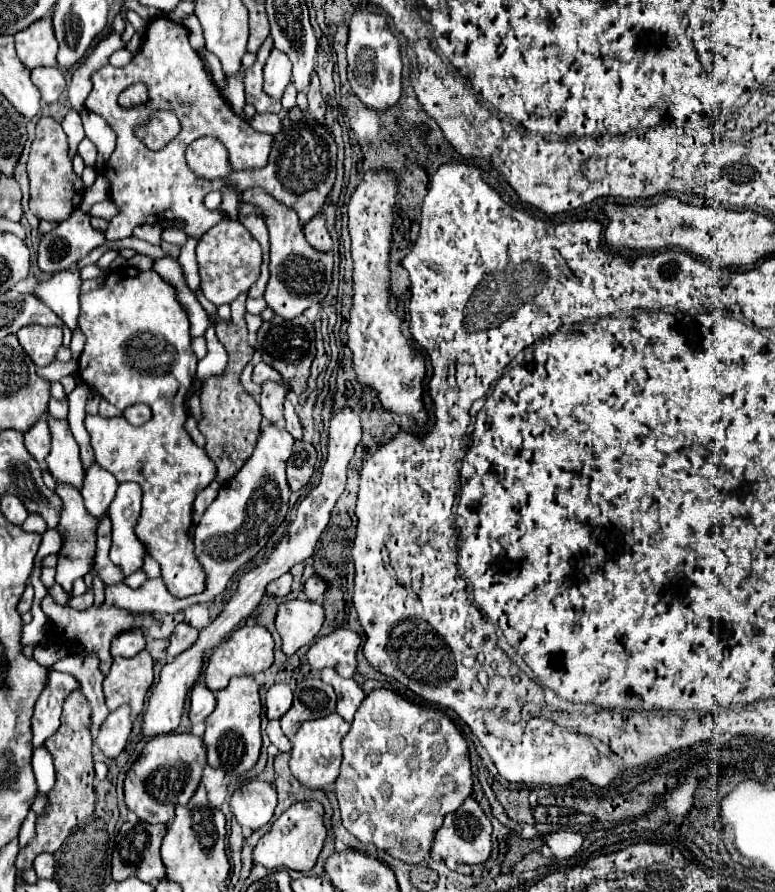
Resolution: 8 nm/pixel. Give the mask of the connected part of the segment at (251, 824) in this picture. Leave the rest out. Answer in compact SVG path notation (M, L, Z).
M250 781L240 785L230 797L230 809L236 821L248 829L264 827L276 807L276 791L274 785L264 781Z

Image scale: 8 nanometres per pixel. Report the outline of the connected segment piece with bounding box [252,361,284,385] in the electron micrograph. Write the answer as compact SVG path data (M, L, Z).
M260 361L255 365L252 380L254 383L264 383L264 381L276 381L276 383L282 383L284 385L284 381L282 381L282 377L278 375L278 371L274 371L270 365Z

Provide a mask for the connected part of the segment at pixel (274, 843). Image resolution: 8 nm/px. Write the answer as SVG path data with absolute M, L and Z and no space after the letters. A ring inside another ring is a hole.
M302 801L290 805L272 825L272 829L256 843L252 861L258 865L264 865L268 869L286 867L294 871L310 871L316 865L316 859L322 851L322 843L326 839L326 827L322 823L324 809L318 801Z

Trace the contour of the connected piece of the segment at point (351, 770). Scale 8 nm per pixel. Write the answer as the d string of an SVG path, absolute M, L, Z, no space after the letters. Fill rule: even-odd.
M374 689L356 711L352 729L342 739L342 749L344 759L340 775L334 783L334 793L346 831L352 833L358 841L372 843L390 857L396 857L404 863L424 861L444 815L456 811L472 793L468 745L458 733L455 722L450 721L440 710L410 703L386 689Z

